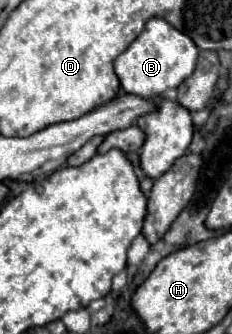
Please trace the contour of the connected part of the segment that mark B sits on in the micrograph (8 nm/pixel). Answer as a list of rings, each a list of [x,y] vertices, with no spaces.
[[[153,17],[147,21],[143,33],[115,59],[115,73],[127,93],[153,99],[169,89],[177,89],[193,73],[197,55],[199,49],[191,37],[177,31],[165,19]]]

